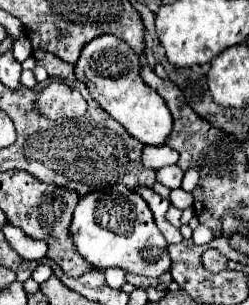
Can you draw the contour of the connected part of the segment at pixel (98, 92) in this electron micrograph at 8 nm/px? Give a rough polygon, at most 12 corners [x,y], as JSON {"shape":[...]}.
{"shape":[[123,39],[89,41],[75,75],[143,145],[173,117]]}

